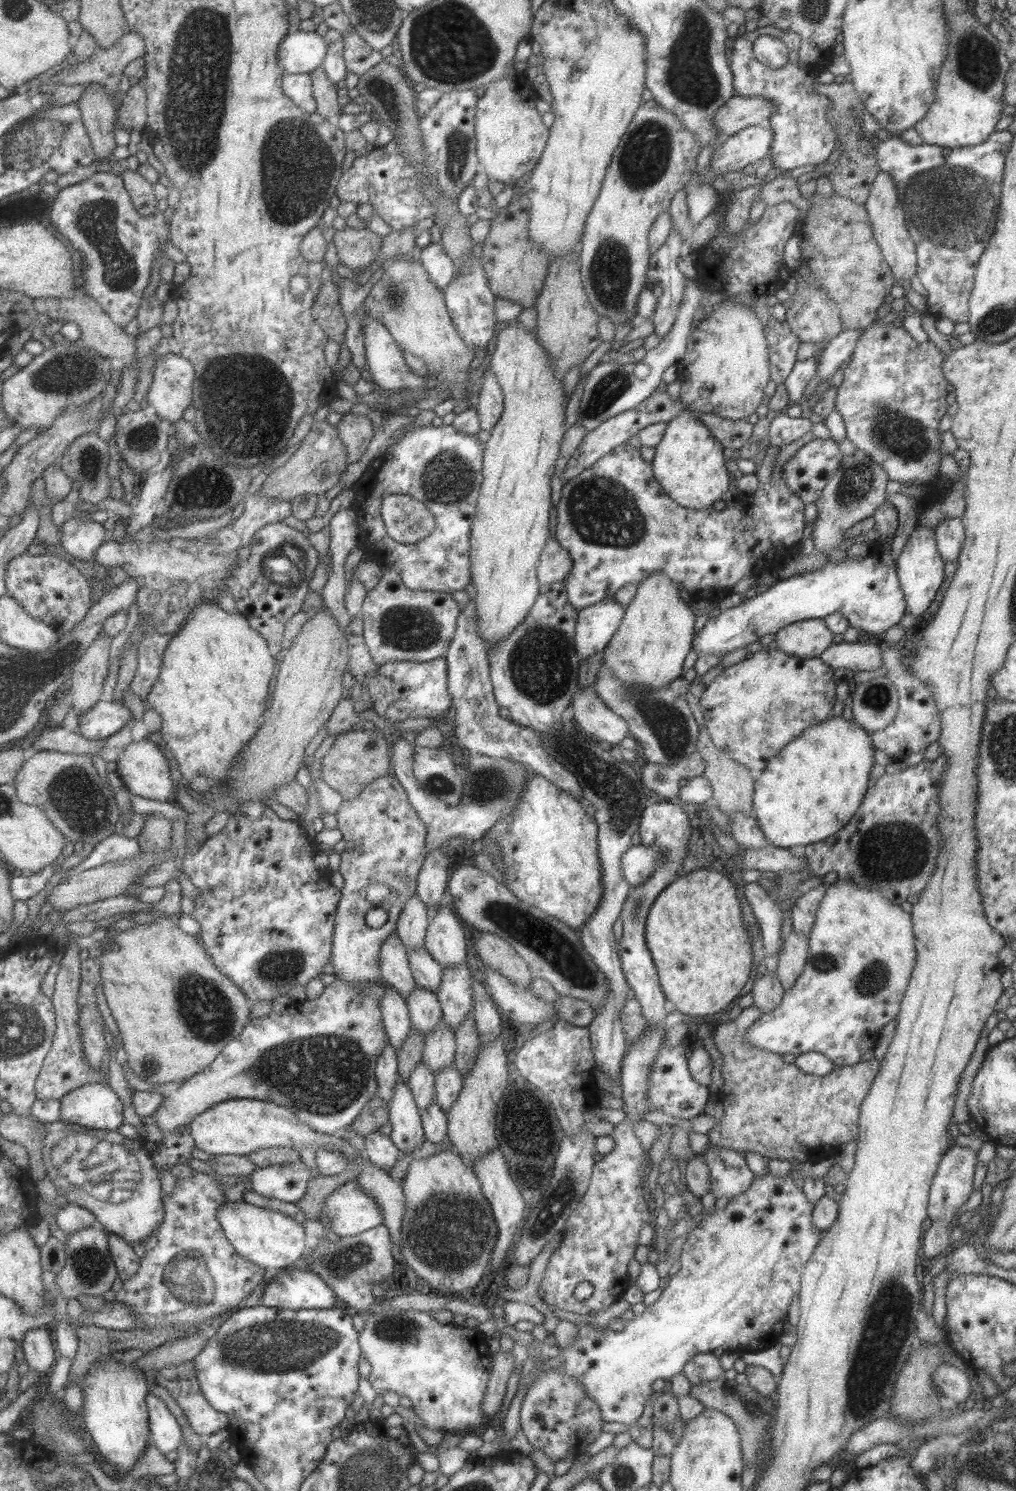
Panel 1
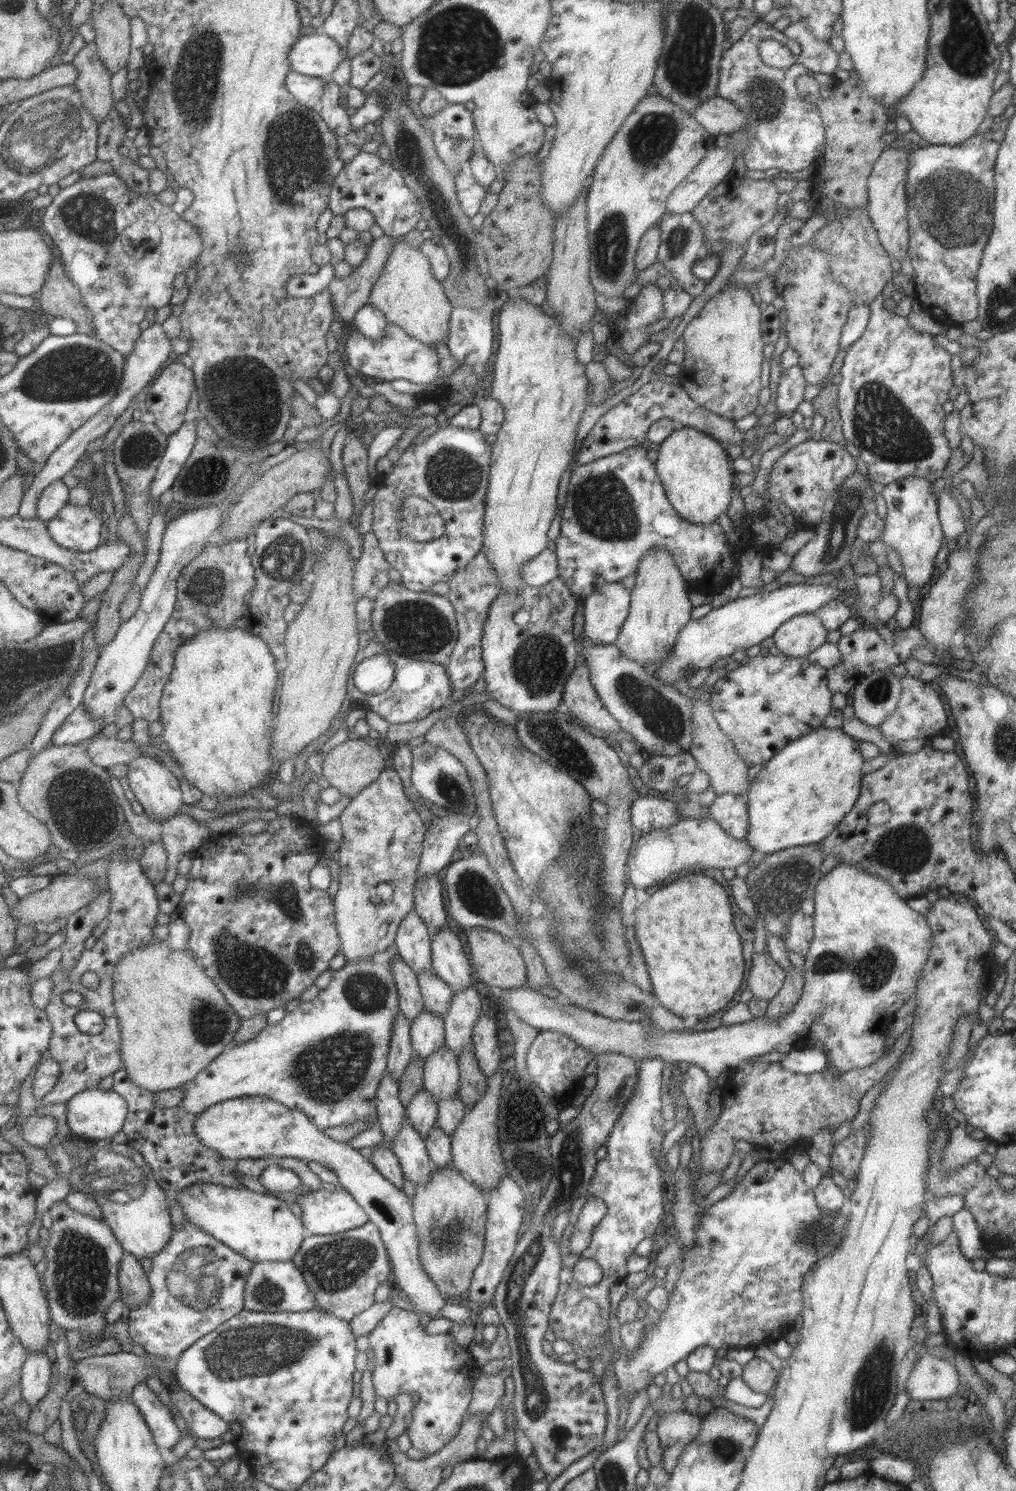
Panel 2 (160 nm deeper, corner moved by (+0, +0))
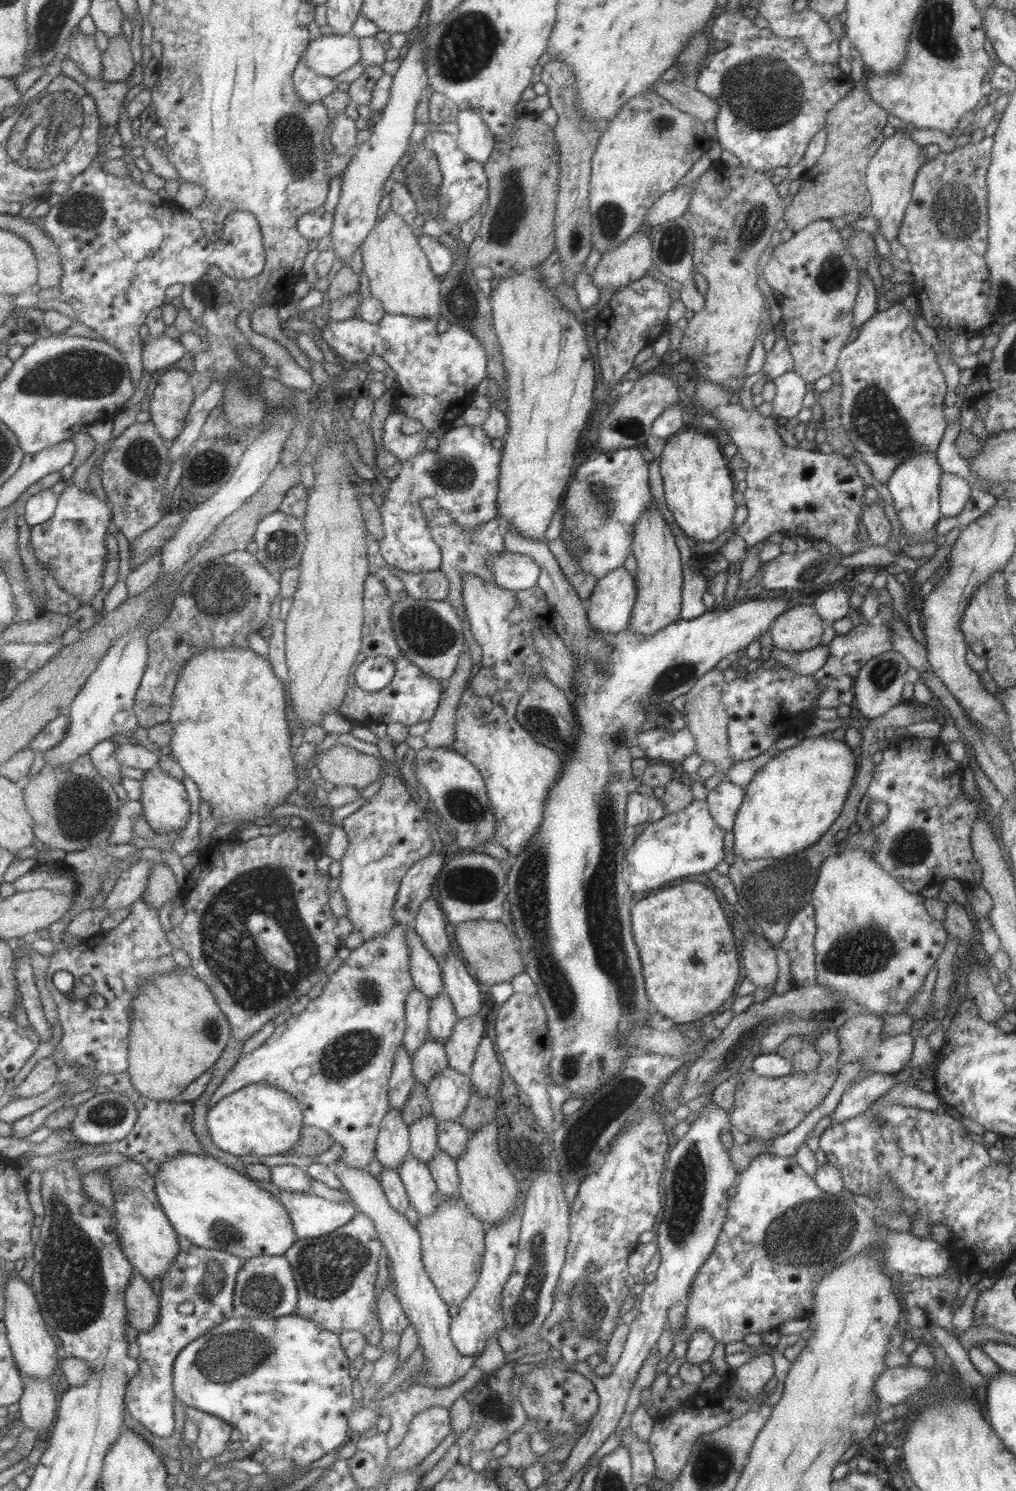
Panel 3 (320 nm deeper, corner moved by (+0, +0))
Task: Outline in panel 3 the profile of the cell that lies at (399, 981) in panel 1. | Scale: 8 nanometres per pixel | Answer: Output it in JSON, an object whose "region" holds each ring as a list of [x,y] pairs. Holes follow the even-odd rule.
{"region":[[[415,989],[405,999],[404,1019],[406,1027],[402,1038],[402,1047],[409,1058],[423,1044],[428,1036],[428,1008],[430,1000],[419,990]]]}

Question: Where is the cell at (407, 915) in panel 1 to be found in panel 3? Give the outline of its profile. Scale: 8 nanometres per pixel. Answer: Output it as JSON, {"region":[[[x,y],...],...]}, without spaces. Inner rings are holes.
{"region":[[[405,925],[406,941],[410,950],[410,975],[414,988],[421,991],[429,1000],[443,991],[440,964],[421,944],[411,925]]]}

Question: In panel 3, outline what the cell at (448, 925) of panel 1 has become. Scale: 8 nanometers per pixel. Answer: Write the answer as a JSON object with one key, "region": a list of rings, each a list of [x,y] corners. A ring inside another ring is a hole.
{"region":[[[450,951],[440,966],[443,992],[449,997],[456,1018],[465,1018],[479,1012],[481,996],[478,980],[467,973],[461,959]]]}

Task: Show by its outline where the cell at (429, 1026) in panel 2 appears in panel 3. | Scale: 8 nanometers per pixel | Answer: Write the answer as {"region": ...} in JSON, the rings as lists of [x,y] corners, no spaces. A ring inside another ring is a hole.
{"region":[[[427,1036],[411,1058],[414,1081],[429,1085],[433,1076],[441,1073],[448,1064],[444,1044]]]}

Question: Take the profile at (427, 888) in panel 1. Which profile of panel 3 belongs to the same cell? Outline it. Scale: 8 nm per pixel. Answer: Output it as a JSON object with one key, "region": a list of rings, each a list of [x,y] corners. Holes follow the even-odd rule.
{"region":[[[430,894],[418,908],[414,924],[411,926],[419,936],[421,944],[439,964],[450,952],[443,914],[444,912]]]}

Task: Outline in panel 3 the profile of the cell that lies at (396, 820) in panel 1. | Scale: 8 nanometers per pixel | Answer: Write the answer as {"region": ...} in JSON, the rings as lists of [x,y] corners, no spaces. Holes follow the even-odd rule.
{"region":[[[381,773],[382,783],[378,791],[368,798],[357,811],[346,816],[340,827],[345,831],[348,845],[340,859],[340,874],[338,890],[347,906],[346,917],[352,924],[353,932],[360,932],[362,942],[371,937],[382,935],[397,922],[392,918],[391,905],[405,871],[418,860],[429,855],[433,848],[429,837],[429,826],[436,826],[437,820],[431,813],[426,812],[417,802],[413,792],[400,779],[400,775],[390,776]]]}

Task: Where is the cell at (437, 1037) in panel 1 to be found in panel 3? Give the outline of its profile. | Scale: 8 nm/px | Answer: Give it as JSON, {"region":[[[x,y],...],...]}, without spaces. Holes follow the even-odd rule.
{"region":[[[446,1065],[441,1073],[433,1076],[431,1081],[429,1081],[429,1085],[426,1086],[426,1095],[431,1104],[432,1116],[437,1120],[437,1124],[441,1123],[441,1121],[458,1122],[457,1119],[465,1111],[469,1094],[470,1081],[468,1076],[460,1074],[450,1066]]]}

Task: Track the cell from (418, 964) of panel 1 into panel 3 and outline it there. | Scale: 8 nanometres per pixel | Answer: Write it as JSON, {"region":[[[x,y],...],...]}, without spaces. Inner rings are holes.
{"region":[[[443,991],[431,998],[428,1008],[428,1036],[430,1038],[445,1044],[457,1021],[451,1001]]]}

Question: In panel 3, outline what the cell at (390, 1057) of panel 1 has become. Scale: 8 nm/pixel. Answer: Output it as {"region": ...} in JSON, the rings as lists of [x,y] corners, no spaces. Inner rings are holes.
{"region":[[[389,1108],[375,1137],[375,1159],[382,1168],[398,1172],[401,1161],[407,1157],[409,1144],[408,1127],[403,1123],[400,1112]]]}

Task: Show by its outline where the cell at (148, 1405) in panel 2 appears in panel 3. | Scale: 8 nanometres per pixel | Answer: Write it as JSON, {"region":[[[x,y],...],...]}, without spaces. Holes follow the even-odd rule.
{"region":[[[191,1245],[189,1251],[178,1252],[172,1266],[160,1279],[159,1317],[153,1328],[138,1330],[139,1372],[131,1379],[125,1398],[129,1418],[138,1421],[149,1436],[165,1438],[173,1432],[171,1364],[174,1364],[183,1347],[193,1343],[216,1324],[234,1316],[232,1290],[237,1271],[243,1263],[244,1259],[222,1250]],[[182,1302],[193,1303],[191,1314],[181,1315],[177,1311],[177,1306]]]}

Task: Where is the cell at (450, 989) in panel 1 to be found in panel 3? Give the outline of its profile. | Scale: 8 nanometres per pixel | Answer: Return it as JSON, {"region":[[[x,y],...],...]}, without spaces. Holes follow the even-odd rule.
{"region":[[[478,1012],[457,1018],[451,1036],[444,1044],[448,1066],[463,1075],[470,1073],[477,1045],[484,1035],[483,1020]]]}

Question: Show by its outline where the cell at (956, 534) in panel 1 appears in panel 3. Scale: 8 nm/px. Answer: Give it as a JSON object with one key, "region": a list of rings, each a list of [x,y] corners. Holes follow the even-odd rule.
{"region":[[[942,472],[938,486],[938,503],[942,516],[958,515],[971,496],[972,489],[973,485],[956,474]]]}

